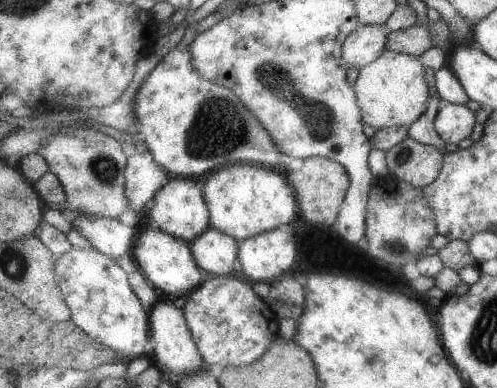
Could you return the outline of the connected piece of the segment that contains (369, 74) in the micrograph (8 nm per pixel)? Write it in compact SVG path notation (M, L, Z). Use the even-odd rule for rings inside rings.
M394 51L384 54L360 71L356 96L363 120L375 130L390 127L411 127L426 114L431 97L427 68L419 57Z

